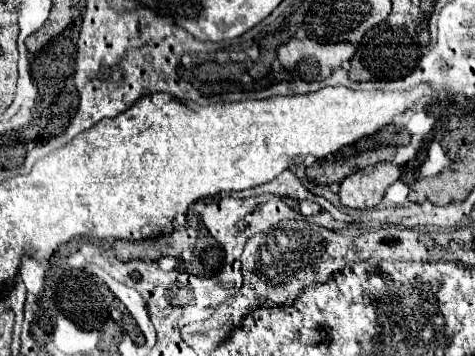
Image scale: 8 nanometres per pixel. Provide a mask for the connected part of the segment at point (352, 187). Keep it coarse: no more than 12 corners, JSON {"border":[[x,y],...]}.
{"border":[[377,163],[345,177],[341,203],[373,209],[401,171]]}

